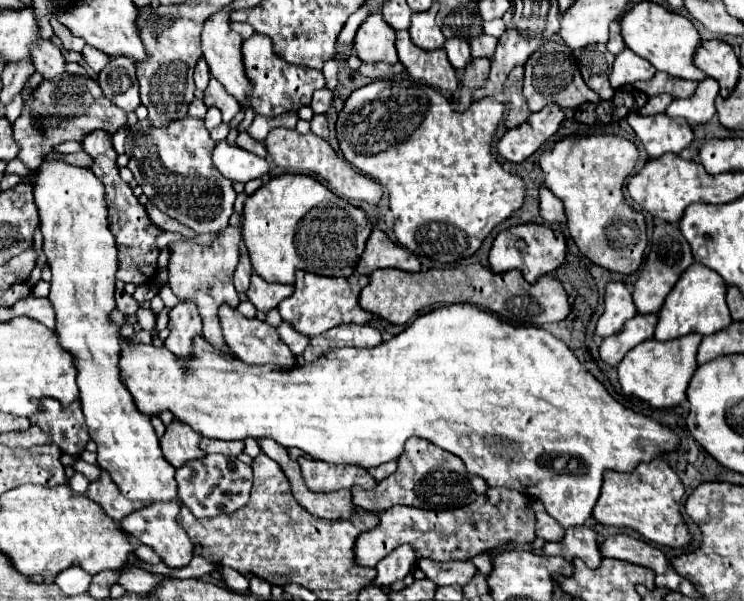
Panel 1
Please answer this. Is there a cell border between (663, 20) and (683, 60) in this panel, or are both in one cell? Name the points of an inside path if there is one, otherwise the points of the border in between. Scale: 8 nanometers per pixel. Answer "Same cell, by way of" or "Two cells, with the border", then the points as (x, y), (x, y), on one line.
Same cell, by way of (666, 43)

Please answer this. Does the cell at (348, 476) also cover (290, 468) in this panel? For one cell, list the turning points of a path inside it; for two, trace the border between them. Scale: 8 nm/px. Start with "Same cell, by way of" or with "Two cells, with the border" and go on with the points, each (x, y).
Two cells, with the border (298, 461), (299, 467), (301, 468), (302, 478), (305, 480), (307, 487), (312, 488), (313, 491), (329, 492), (337, 489), (351, 490)

